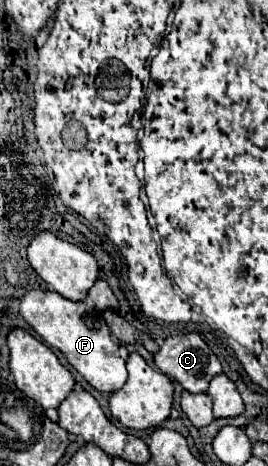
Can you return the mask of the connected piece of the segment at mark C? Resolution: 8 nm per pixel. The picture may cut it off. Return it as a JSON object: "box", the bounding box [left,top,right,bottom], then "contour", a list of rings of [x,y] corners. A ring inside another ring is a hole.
{"box":[155,332,223,394],"contour":[[[193,332],[181,334],[181,336],[169,336],[159,348],[159,352],[155,354],[155,364],[163,374],[167,374],[175,382],[179,382],[187,392],[193,392],[193,394],[207,392],[211,378],[223,372],[221,362],[213,354],[213,350],[201,340],[199,334],[193,334]]]}

